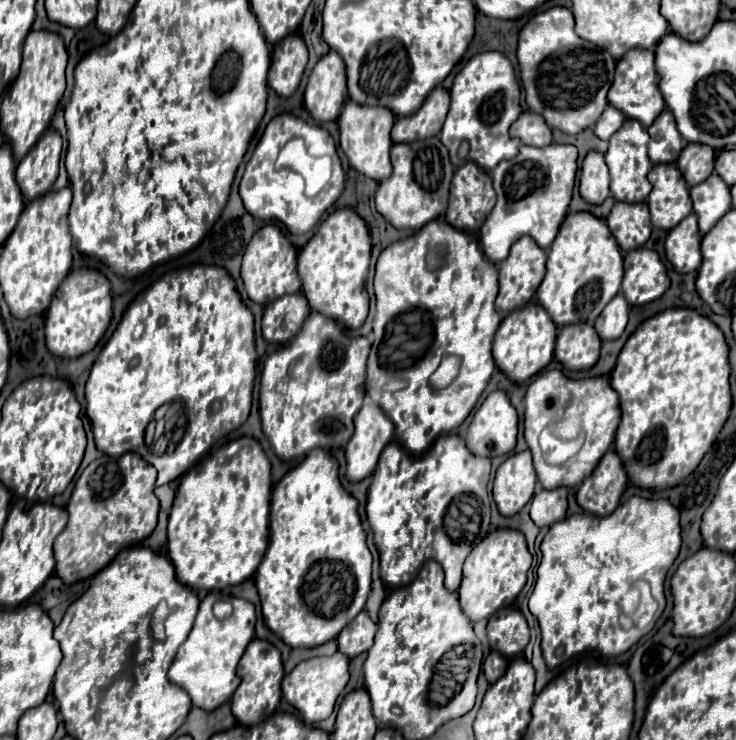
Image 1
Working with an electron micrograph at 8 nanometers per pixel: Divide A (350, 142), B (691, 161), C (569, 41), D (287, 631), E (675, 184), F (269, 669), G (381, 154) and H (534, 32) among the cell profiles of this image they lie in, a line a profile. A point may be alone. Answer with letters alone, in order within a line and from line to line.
A G
B
C H
D
E
F

